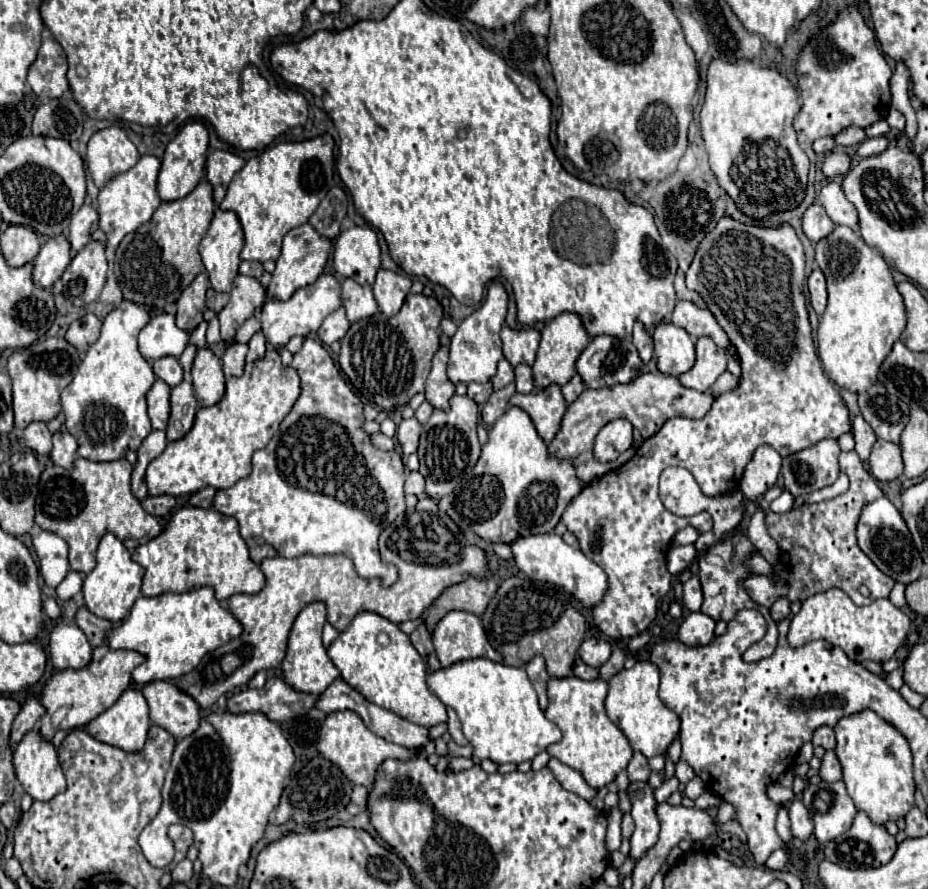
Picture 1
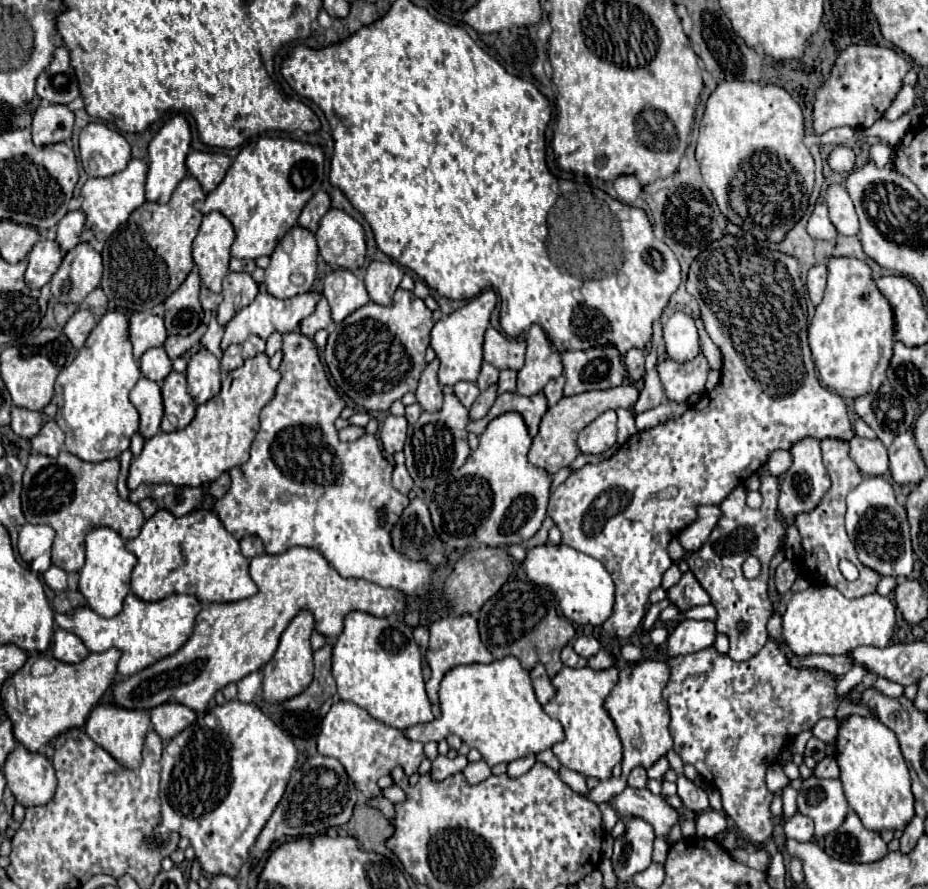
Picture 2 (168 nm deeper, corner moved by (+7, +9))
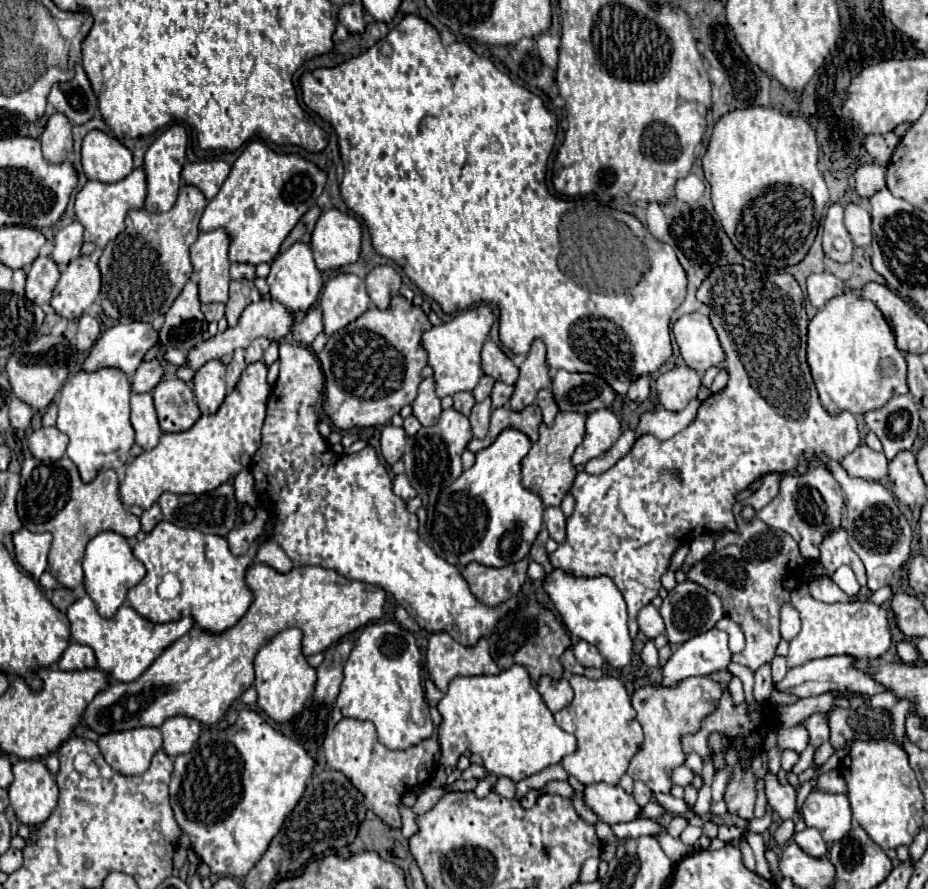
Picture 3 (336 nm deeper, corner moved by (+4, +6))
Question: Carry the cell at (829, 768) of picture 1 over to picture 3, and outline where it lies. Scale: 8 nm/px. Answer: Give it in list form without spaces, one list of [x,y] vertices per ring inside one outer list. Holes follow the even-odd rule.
[[[830,770],[818,776],[814,790],[820,792],[834,792],[834,794],[846,794],[846,782],[842,780],[842,774],[838,770]]]

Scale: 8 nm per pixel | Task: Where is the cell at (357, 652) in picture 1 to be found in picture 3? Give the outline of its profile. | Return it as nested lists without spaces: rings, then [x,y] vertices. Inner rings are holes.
[[[374,622],[368,624],[356,640],[356,646],[344,666],[344,680],[340,685],[340,694],[336,699],[344,718],[370,720],[376,726],[378,740],[390,750],[406,750],[422,740],[428,740],[434,734],[434,722],[428,712],[426,690],[424,690],[424,670],[422,654],[416,646],[412,632],[404,630],[398,622]]]

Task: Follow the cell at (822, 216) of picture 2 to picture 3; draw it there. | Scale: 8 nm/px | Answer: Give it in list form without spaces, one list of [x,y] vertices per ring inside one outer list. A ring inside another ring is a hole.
[[[832,204],[828,208],[824,220],[824,234],[822,234],[824,254],[834,262],[850,262],[854,252],[854,242],[844,228],[844,206]]]

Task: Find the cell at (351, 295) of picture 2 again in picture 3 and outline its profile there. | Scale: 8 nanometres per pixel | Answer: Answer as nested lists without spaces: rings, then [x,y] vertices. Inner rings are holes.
[[[338,274],[324,284],[320,294],[320,310],[324,334],[330,336],[346,324],[362,316],[370,306],[364,280],[356,274]]]

